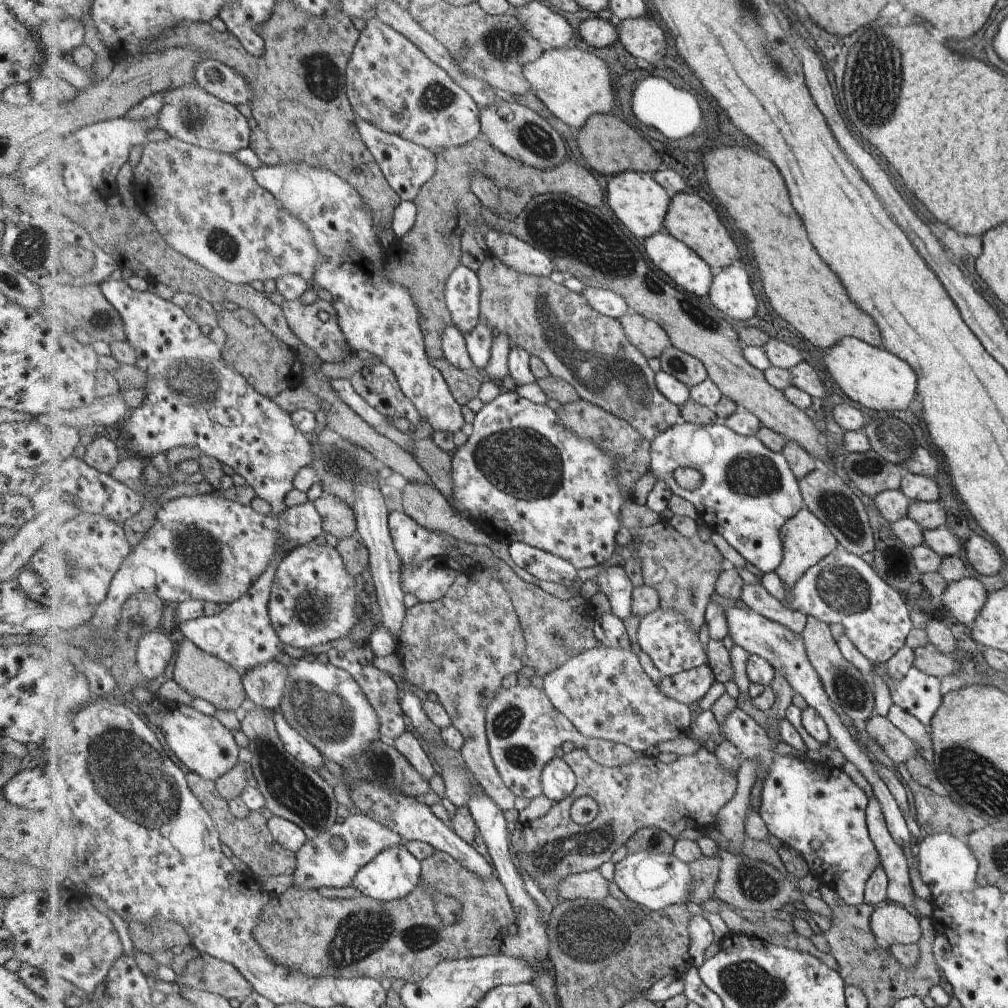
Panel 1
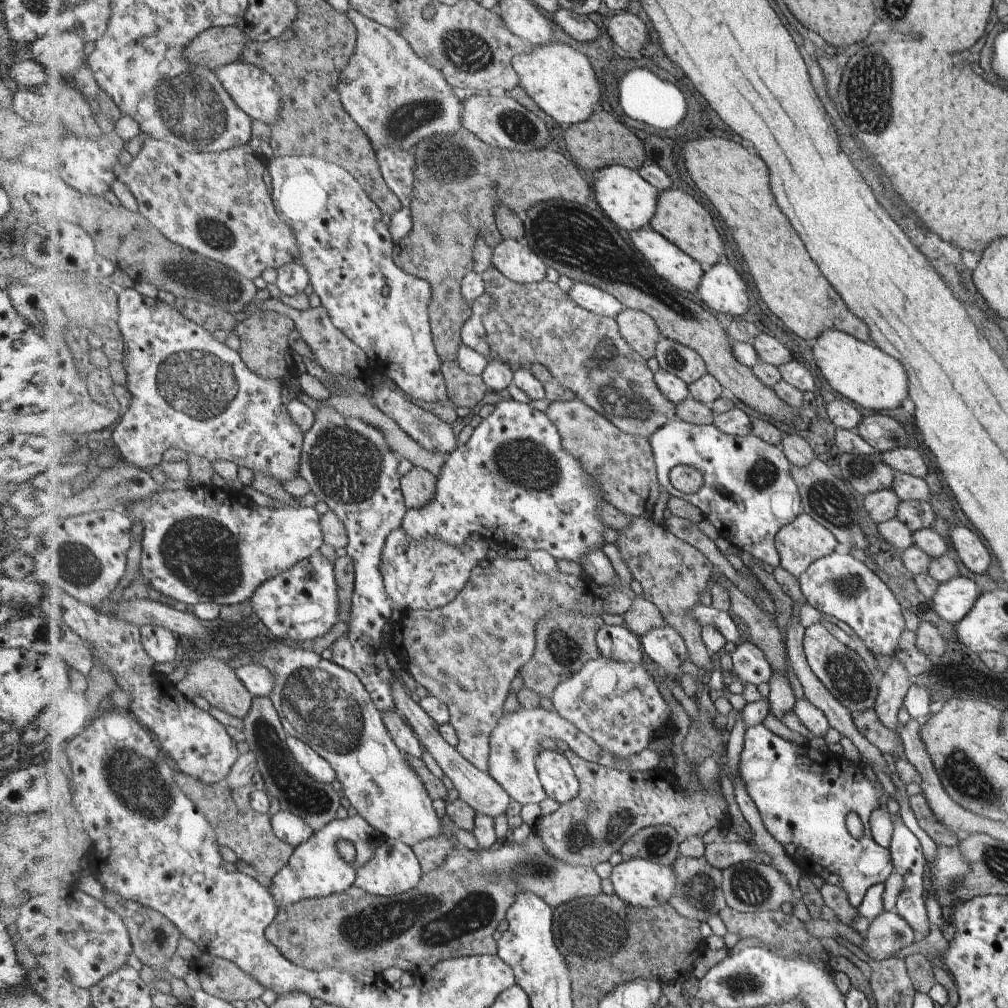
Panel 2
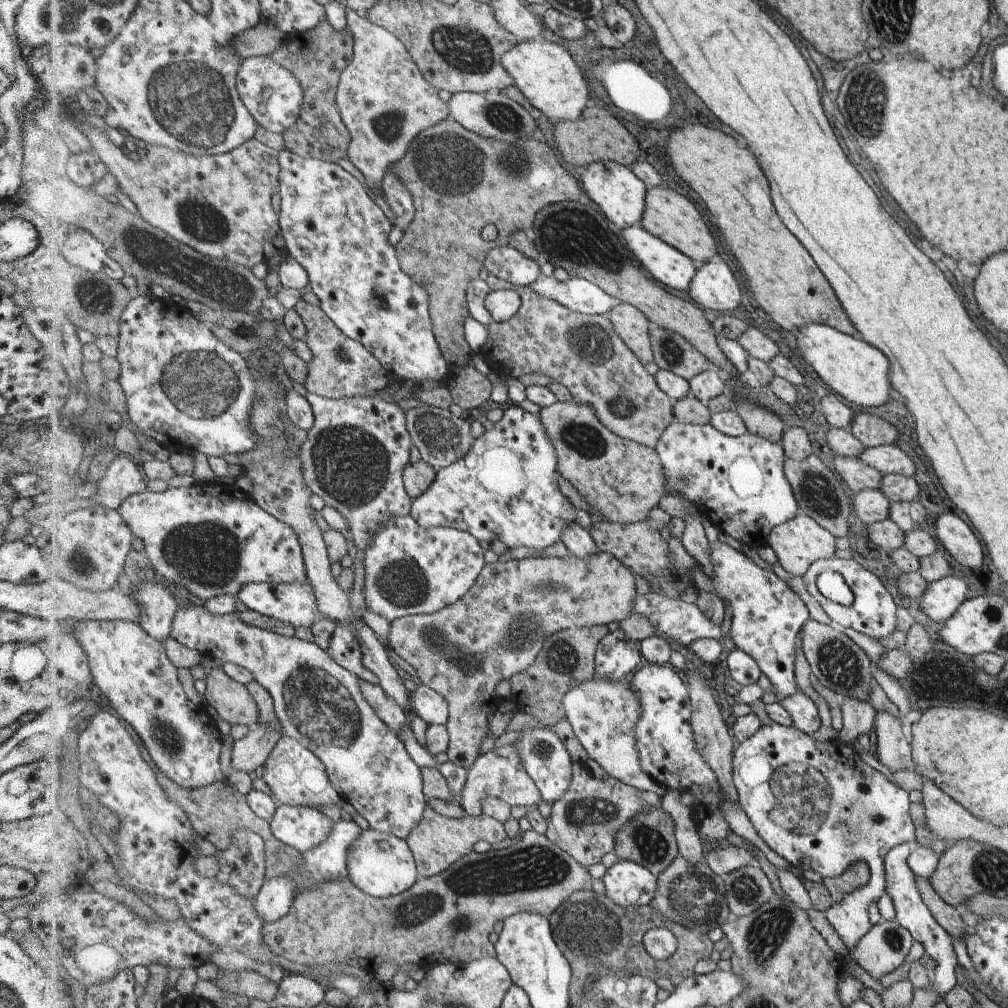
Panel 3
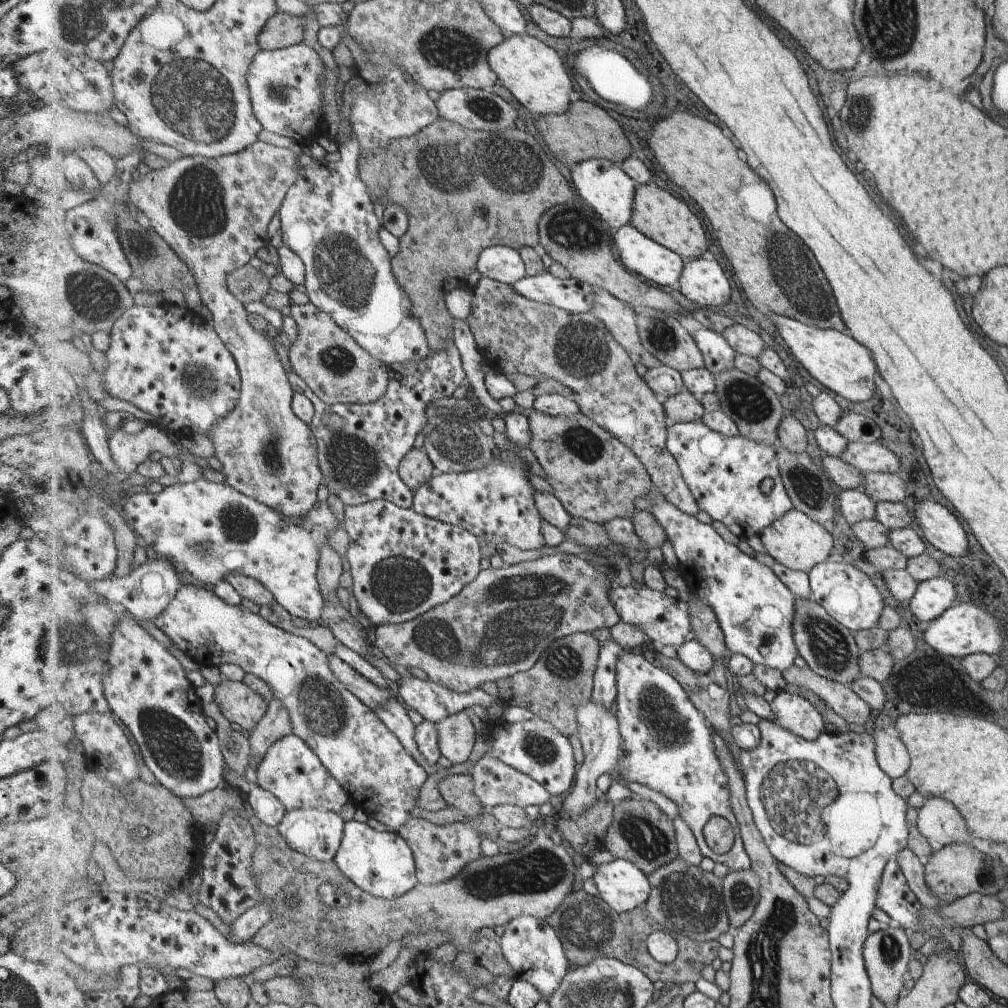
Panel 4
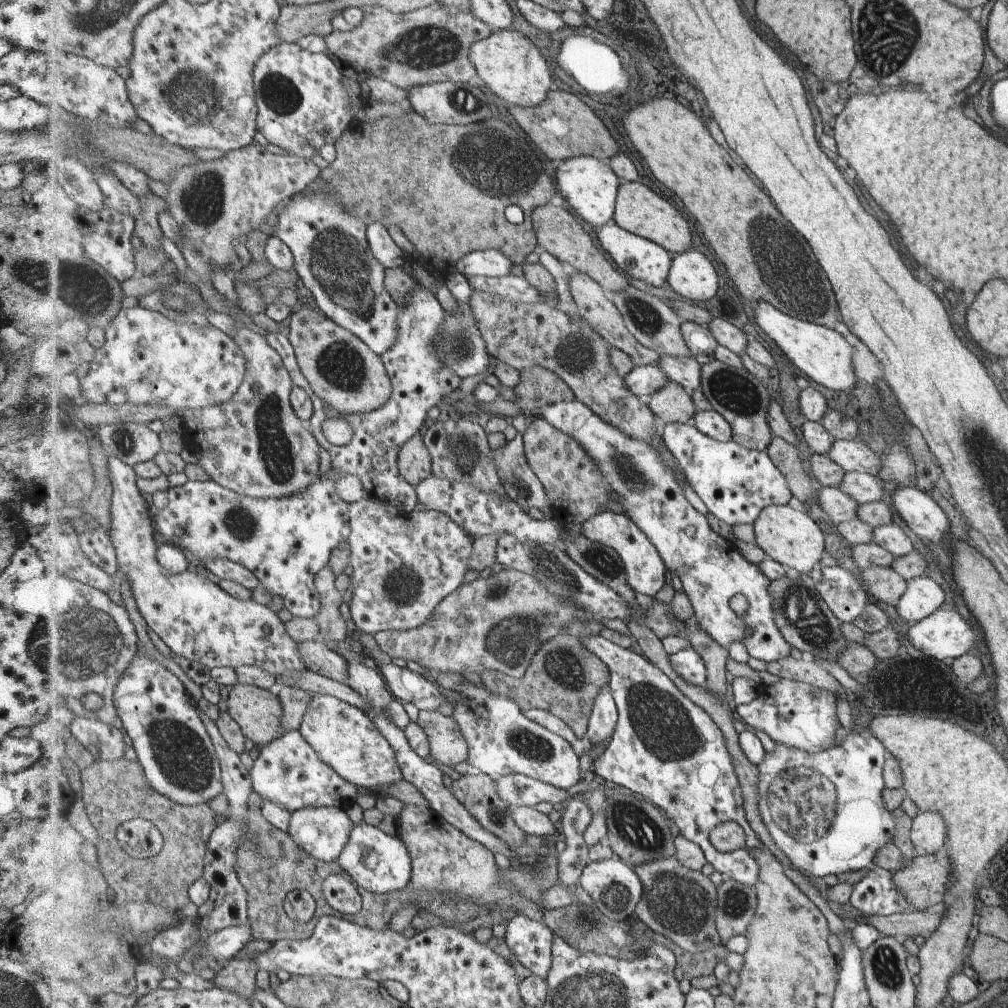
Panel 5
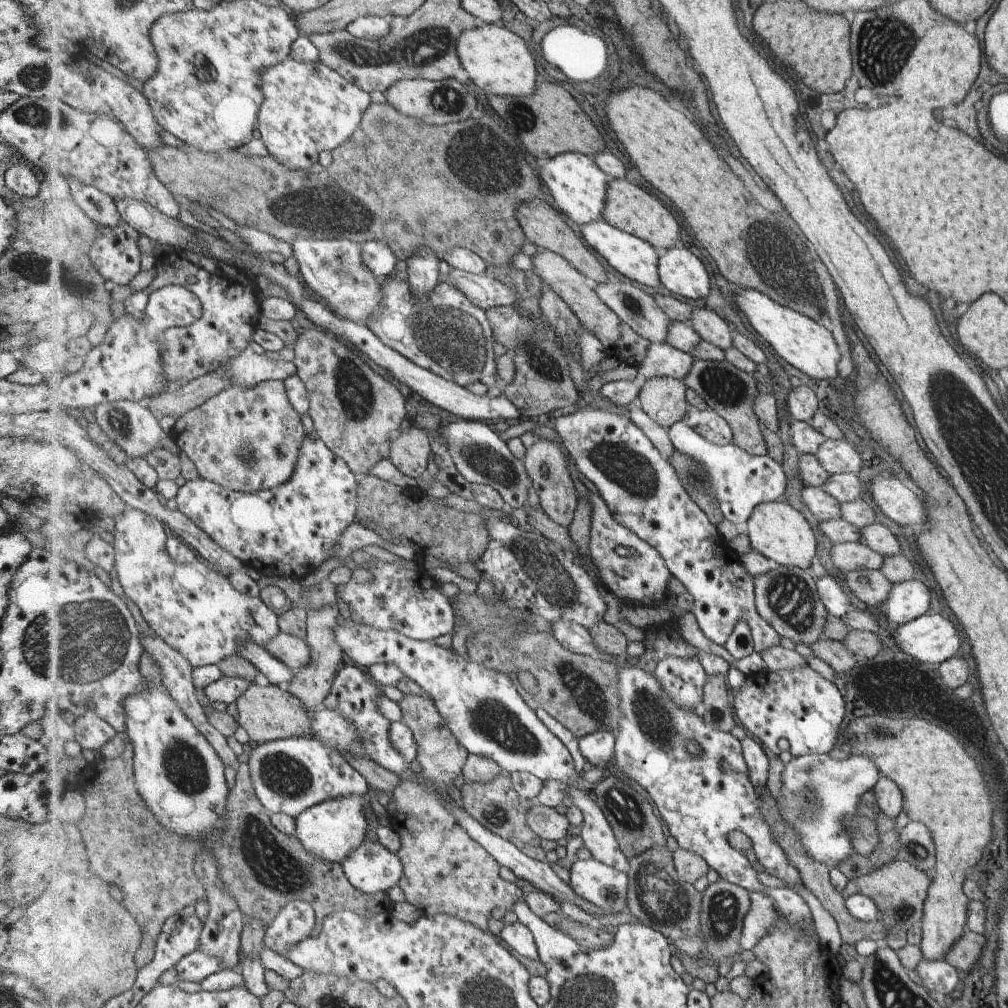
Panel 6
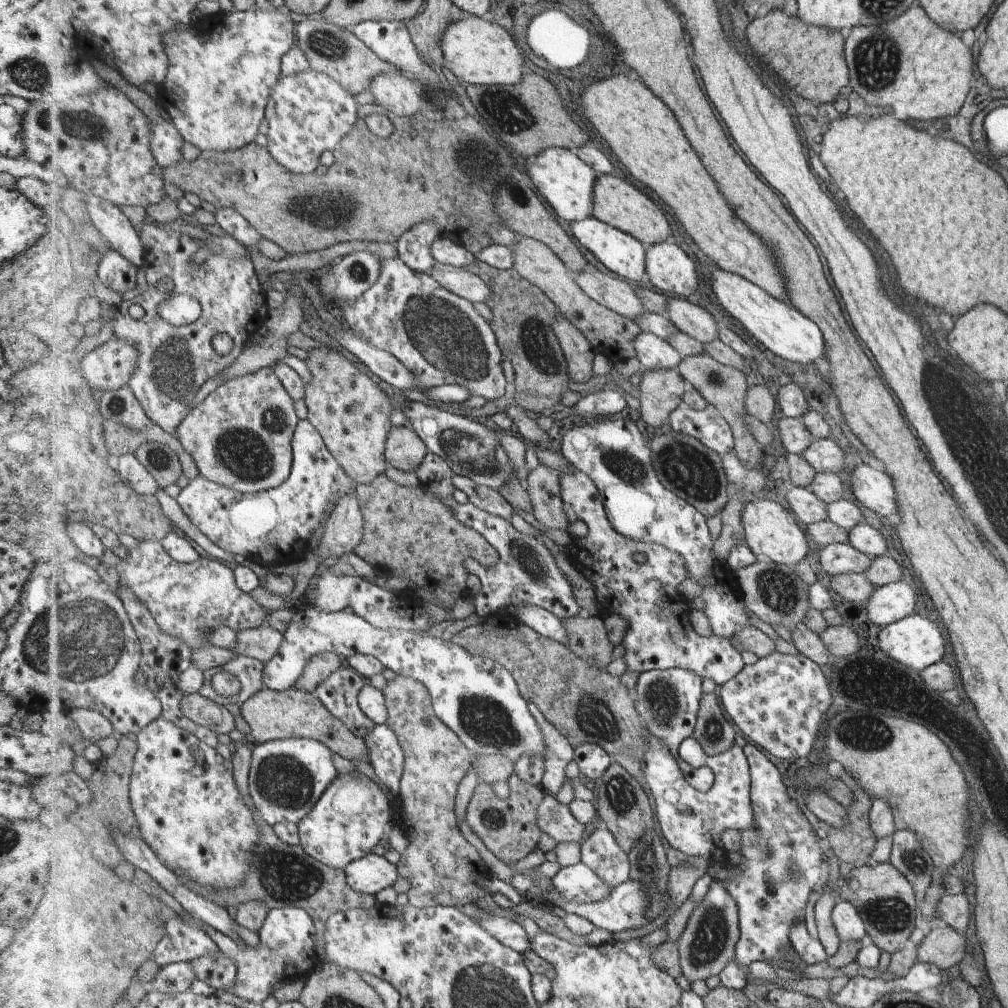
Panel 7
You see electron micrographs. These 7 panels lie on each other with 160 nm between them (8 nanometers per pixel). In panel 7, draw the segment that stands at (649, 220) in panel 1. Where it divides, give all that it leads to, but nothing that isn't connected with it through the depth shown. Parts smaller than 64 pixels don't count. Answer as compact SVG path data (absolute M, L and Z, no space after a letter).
M561 147L545 149L532 160L527 161L527 174L536 190L553 205L554 212L563 220L578 221L589 217L593 212L594 182L598 174L577 156L576 151Z

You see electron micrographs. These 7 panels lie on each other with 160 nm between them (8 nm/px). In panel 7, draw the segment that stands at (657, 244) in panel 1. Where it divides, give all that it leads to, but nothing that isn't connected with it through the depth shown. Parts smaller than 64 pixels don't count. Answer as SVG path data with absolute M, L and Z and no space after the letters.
M594 215L569 223L570 231L606 268L623 276L630 282L650 280L646 271L646 249L640 239L617 227L604 223Z

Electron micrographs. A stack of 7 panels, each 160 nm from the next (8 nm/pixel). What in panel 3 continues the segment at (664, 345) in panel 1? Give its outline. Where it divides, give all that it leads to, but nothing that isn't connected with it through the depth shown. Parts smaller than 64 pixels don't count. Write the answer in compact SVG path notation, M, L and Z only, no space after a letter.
M617 303L607 314L617 334L628 347L641 359L641 362L655 362L653 345L650 339L651 320L636 306Z

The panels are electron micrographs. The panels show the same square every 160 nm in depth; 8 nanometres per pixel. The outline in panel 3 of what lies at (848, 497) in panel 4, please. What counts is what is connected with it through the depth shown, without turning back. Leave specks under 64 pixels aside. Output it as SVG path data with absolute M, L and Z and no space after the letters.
M865 489L855 494L853 508L858 519L869 526L874 522L883 522L890 518L892 501L879 489Z

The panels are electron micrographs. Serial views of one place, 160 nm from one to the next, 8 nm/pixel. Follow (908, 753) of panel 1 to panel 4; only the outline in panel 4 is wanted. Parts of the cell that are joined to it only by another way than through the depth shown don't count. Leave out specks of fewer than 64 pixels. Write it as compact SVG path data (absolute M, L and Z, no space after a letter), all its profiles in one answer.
M790 666L787 670L782 673L784 680L787 683L798 685L810 689L813 693L822 697L826 705L840 715L847 723L855 722L866 726L867 719L871 717L870 704L867 704L863 698L861 698L852 688L838 683L836 680L825 678L823 675L817 674L811 667L799 668L799 666Z

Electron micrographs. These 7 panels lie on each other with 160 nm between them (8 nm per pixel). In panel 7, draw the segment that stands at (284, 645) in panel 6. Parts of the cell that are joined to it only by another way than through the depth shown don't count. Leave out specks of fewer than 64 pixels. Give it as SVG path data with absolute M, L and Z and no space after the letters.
M270 624L239 631L236 636L235 655L246 655L259 659L264 664L281 651L284 633Z

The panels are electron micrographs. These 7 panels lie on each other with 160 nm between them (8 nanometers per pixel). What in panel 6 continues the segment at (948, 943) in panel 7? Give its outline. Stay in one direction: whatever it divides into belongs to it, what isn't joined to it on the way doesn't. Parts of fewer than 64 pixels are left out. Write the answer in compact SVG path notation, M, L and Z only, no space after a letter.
M965 928L952 948L944 954L943 961L961 973L968 972L973 964L977 964L984 940L983 935L975 934Z

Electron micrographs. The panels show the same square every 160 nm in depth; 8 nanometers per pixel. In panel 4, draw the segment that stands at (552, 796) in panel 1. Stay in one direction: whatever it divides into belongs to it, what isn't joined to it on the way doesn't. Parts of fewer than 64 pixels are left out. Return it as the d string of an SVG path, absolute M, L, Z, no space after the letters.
M541 717L515 724L503 722L502 719L497 722L502 723L500 731L497 734L488 733L492 745L483 757L495 757L518 771L532 776L553 796L561 796L565 792L570 792L576 781L579 765L575 760L569 738L553 726L553 723Z

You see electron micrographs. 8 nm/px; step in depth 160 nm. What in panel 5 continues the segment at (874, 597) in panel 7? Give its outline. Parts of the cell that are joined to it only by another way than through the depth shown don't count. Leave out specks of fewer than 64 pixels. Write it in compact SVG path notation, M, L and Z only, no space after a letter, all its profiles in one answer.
M923 576L907 579L903 594L893 606L899 618L911 624L927 617L941 602L941 587L931 578Z

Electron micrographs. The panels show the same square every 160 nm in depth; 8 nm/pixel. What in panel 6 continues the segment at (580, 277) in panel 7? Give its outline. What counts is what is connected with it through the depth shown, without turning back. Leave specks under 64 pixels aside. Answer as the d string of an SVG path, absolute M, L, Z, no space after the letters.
M621 274L610 275L606 281L594 284L594 288L601 300L609 308L612 308L623 322L629 324L636 333L639 333L651 343L668 341L668 328L672 324L671 319L664 310L659 308L659 303L653 298L652 294L645 292L643 288L639 288L635 282L631 282L631 279Z

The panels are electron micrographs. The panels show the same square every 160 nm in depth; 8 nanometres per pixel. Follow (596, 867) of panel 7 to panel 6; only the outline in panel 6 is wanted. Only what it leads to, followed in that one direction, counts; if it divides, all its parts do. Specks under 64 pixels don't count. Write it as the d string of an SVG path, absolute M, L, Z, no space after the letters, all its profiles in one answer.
M573 786L568 792L573 804L584 812L584 827L579 832L583 846L591 851L593 859L618 871L629 872L629 868L631 868L629 859L622 851L611 823L607 820L601 807L596 801L593 802L588 794Z

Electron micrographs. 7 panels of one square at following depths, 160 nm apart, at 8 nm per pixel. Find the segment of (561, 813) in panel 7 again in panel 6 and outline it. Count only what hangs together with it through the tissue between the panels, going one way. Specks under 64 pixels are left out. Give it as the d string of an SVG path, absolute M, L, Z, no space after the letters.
M547 805L533 807L529 813L529 824L541 838L555 840L558 844L564 843L575 832L567 814Z

